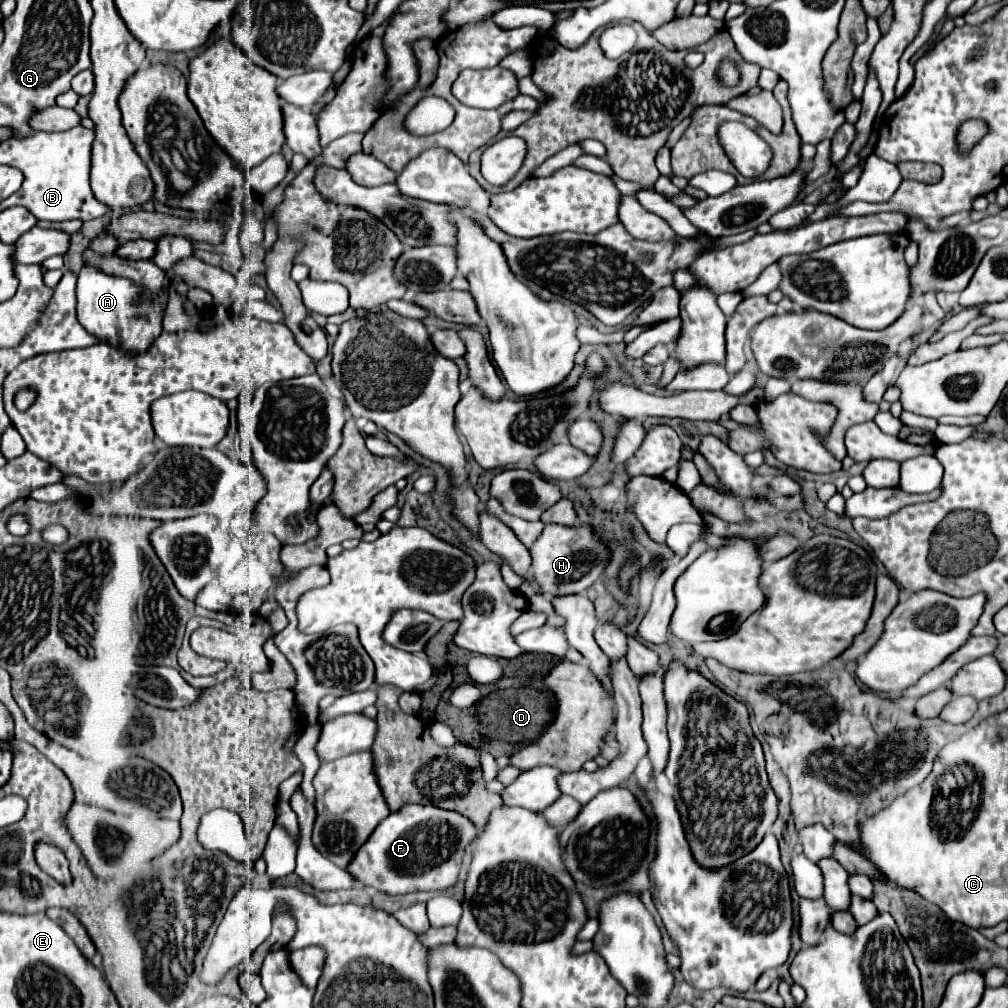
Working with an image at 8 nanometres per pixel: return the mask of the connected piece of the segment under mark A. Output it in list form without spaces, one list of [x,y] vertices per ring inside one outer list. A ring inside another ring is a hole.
[[[85,265],[77,277],[77,319],[91,335],[101,339],[103,343],[117,345],[117,349],[123,349],[129,355],[145,353],[147,347],[153,345],[153,341],[161,335],[161,319],[167,307],[168,281],[173,283],[171,288],[177,293],[187,293],[189,287],[171,274],[164,282],[163,297],[159,303],[135,303],[135,297],[139,295],[137,285],[133,285],[129,279],[111,277],[95,267]]]

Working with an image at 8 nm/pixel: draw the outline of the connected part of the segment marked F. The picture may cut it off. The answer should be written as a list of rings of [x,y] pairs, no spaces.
[[[405,805],[377,825],[369,841],[355,853],[353,863],[347,865],[347,871],[361,885],[375,887],[387,895],[445,891],[455,885],[459,859],[475,835],[475,825],[455,811],[445,811],[433,805]]]

